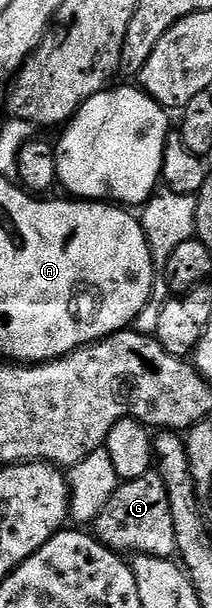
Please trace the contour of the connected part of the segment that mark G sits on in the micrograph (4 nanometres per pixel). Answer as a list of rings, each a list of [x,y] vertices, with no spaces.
[[[150,471],[133,481],[125,481],[114,491],[110,503],[102,507],[102,511],[94,522],[94,536],[108,549],[115,549],[121,555],[145,553],[155,557],[169,559],[177,556],[176,536],[174,535],[174,515],[170,515],[170,495],[166,491],[166,483],[162,483],[159,472]]]

